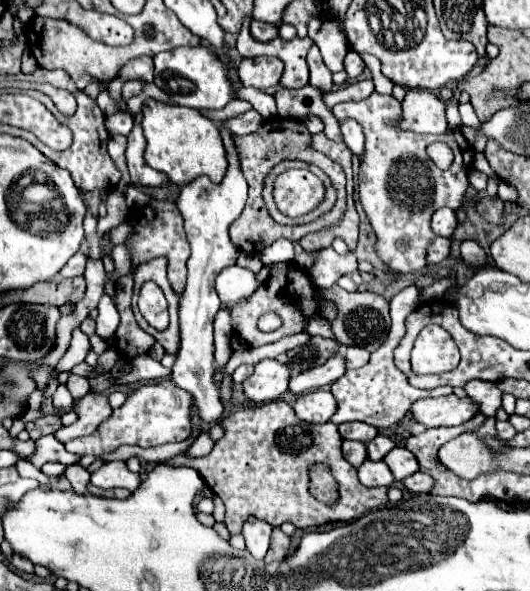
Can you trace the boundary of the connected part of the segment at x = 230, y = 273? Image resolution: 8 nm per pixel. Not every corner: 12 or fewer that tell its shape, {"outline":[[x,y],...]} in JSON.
{"outline":[[232,265],[216,277],[222,303],[234,305],[252,295],[256,275]]}

